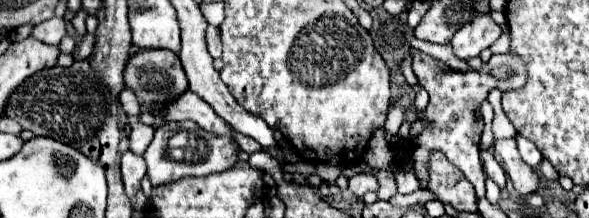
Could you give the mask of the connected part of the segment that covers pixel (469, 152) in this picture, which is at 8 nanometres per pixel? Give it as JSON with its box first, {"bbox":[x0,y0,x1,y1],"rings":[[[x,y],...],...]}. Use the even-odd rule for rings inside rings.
{"bbox":[412,51,526,197],"rings":[[[416,51],[412,57],[412,69],[418,77],[418,83],[428,91],[430,95],[430,103],[428,107],[420,113],[418,119],[428,119],[432,121],[432,127],[422,131],[416,141],[414,141],[414,151],[412,151],[412,159],[414,159],[414,171],[417,179],[420,181],[421,189],[427,189],[429,171],[428,159],[432,149],[442,151],[450,163],[454,163],[456,167],[460,167],[460,171],[464,171],[464,177],[474,185],[476,189],[476,197],[484,197],[484,183],[486,183],[486,173],[482,169],[482,161],[480,161],[480,135],[482,135],[482,115],[480,115],[480,103],[486,99],[488,91],[492,87],[498,87],[500,91],[504,89],[516,89],[524,85],[526,79],[526,67],[520,63],[520,59],[516,59],[516,55],[512,55],[510,51],[504,55],[492,55],[492,59],[488,63],[482,65],[482,71],[468,71],[468,73],[460,73],[460,71],[440,71],[440,61],[436,61],[434,57]],[[508,65],[512,69],[512,77],[510,79],[496,79],[494,75],[490,75],[490,69],[494,67],[502,67]]]}

